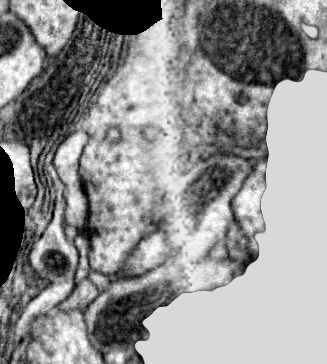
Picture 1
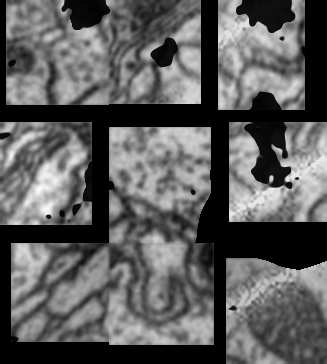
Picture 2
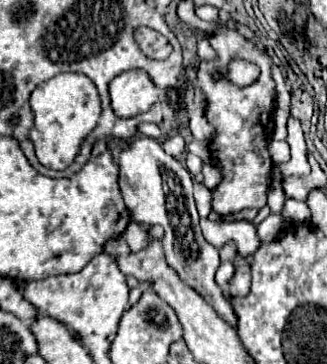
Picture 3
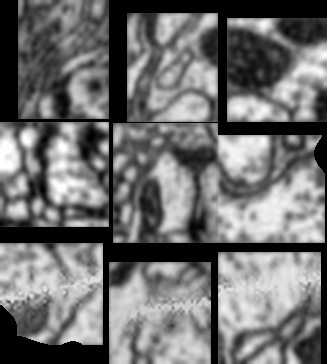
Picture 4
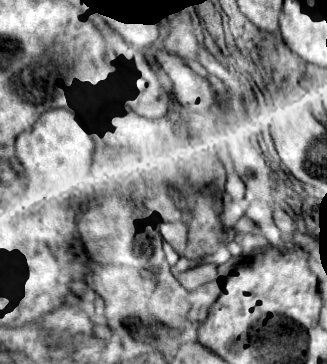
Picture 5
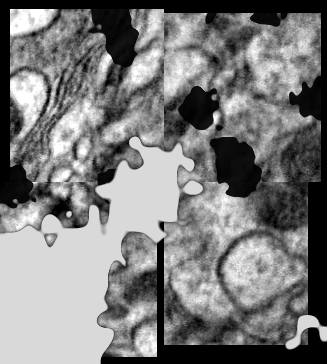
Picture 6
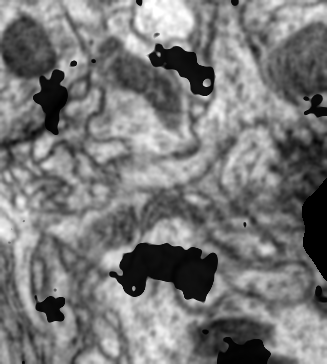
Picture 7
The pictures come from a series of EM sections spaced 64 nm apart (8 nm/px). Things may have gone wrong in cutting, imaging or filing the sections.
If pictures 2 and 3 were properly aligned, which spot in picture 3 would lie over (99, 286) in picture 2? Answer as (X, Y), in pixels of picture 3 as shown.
(181, 324)

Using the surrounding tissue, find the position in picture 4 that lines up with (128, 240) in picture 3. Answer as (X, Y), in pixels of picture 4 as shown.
(186, 266)

